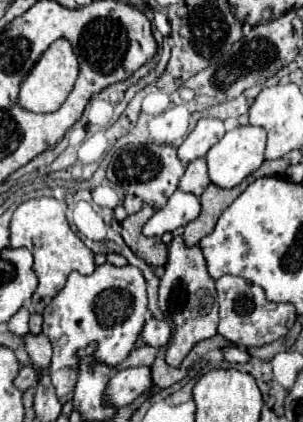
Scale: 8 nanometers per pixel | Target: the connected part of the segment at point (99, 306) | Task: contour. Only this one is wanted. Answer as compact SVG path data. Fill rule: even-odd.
M103 264L97 266L97 270L91 276L83 276L79 272L71 272L67 278L65 288L51 300L49 308L45 308L43 312L43 334L51 340L53 344L53 360L51 360L51 382L57 390L57 398L61 404L71 402L73 398L73 388L77 382L77 356L75 352L83 346L87 346L89 342L97 342L97 358L101 362L105 362L107 366L117 366L119 362L123 362L127 358L127 354L133 350L141 328L145 324L145 310L147 310L147 286L145 286L145 278L143 274L135 268L135 266L111 266L111 264Z

